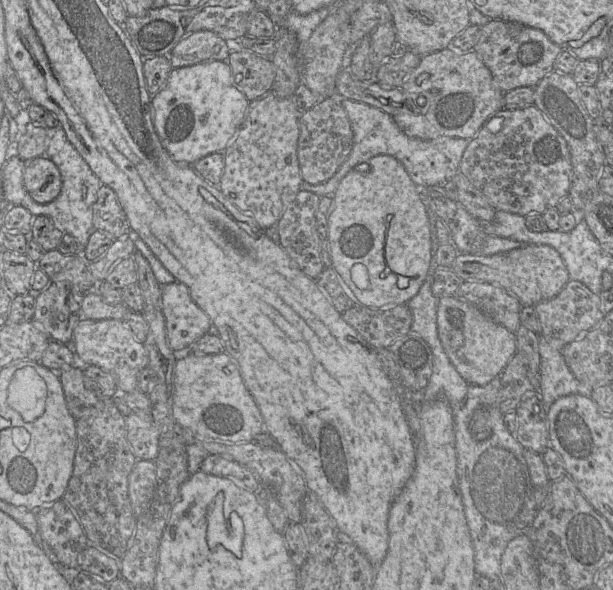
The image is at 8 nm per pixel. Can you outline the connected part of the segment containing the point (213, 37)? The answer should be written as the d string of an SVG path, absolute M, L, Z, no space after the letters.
M209 30L191 33L181 39L169 55L173 68L202 62L227 61L230 50L226 40Z

